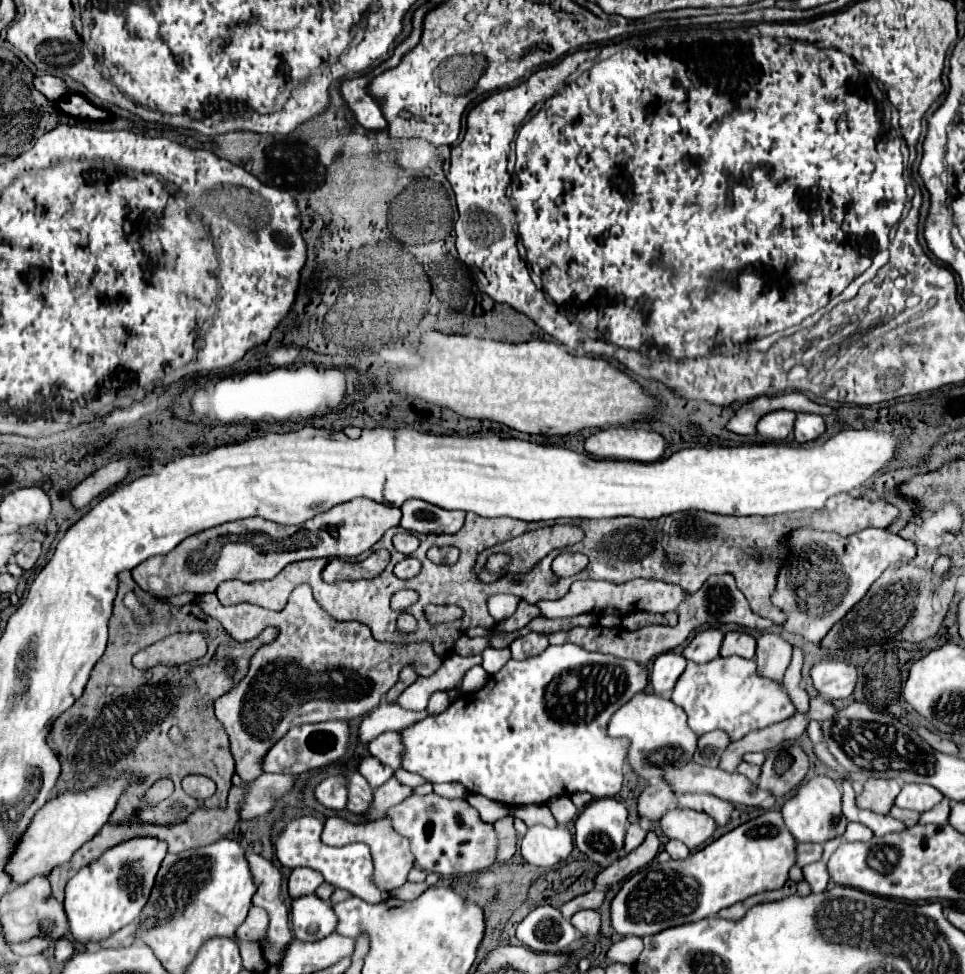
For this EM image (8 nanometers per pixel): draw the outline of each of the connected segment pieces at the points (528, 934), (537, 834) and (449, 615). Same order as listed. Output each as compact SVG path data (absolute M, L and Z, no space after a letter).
M538 906L534 908L516 928L516 938L532 948L532 950L538 950L538 952L564 952L572 940L576 938L576 928L570 924L570 920L564 920L564 916L560 914L558 908L554 906Z
M530 826L526 836L520 842L520 852L524 860L532 866L554 866L566 860L572 852L572 834L566 826L546 828L546 826Z
M430 604L426 616L428 616L430 624L438 624L438 622L450 622L450 620L460 618L462 610L458 610L456 606L434 606L434 604Z

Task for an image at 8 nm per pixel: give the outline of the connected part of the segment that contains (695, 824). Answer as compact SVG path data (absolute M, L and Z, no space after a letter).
M670 808L660 818L660 830L670 840L676 838L694 850L714 834L716 824L704 812L696 812L690 808Z

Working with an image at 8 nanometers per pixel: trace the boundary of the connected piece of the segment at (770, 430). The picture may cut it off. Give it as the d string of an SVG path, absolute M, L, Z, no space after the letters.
M792 410L770 412L758 422L758 434L770 440L784 440L794 430L794 420L796 420L796 412Z

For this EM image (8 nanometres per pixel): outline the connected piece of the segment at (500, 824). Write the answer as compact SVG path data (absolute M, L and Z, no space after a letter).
M506 816L506 818L494 822L494 828L496 828L498 838L500 838L500 848L498 848L498 860L500 860L500 862L510 860L510 858L514 856L514 852L516 852L518 834L516 834L512 822L514 822L512 816Z

